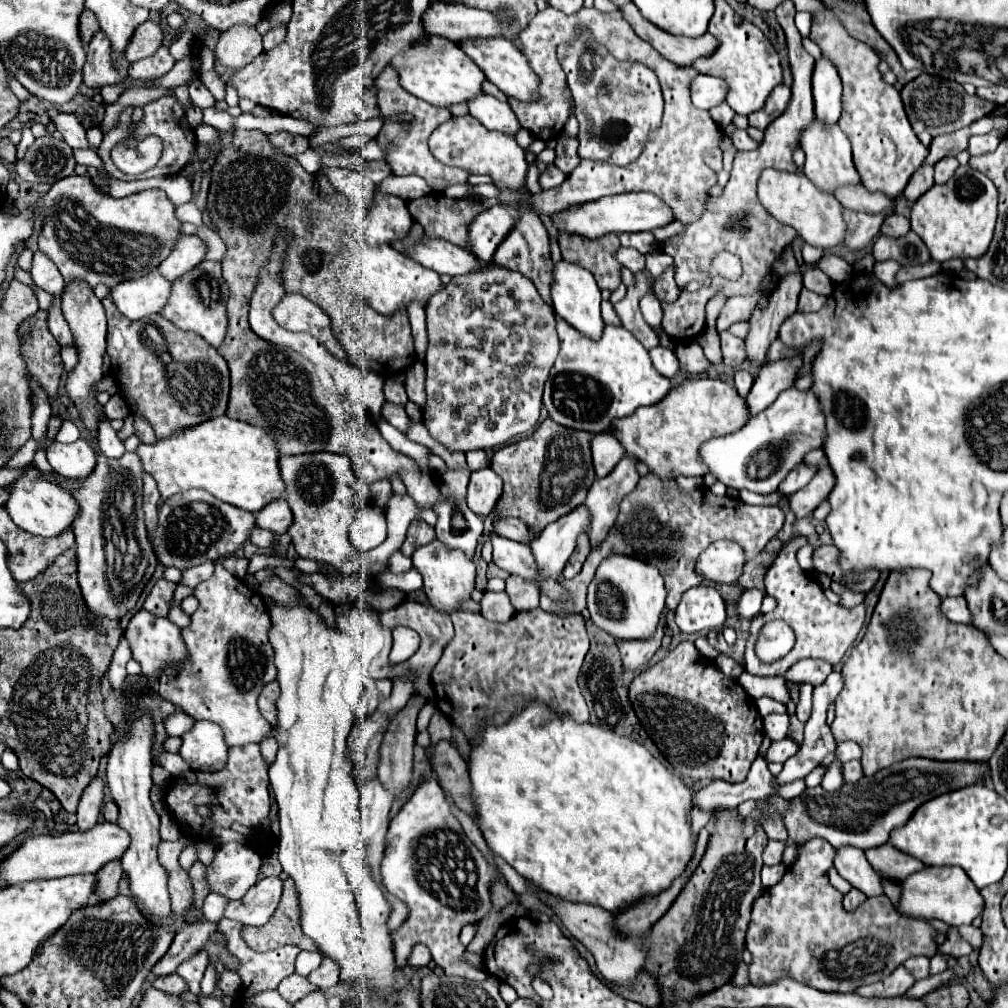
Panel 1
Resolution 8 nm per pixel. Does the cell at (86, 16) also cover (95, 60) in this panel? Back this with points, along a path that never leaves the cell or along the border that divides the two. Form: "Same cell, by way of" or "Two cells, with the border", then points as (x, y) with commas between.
Two cells, with the border (86, 47), (87, 44), (92, 40), (92, 37), (95, 35), (95, 32), (98, 32), (100, 30)

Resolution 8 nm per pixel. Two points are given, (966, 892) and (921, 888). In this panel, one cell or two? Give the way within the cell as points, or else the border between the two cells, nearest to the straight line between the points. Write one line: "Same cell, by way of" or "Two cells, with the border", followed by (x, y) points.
Same cell, by way of (946, 886)

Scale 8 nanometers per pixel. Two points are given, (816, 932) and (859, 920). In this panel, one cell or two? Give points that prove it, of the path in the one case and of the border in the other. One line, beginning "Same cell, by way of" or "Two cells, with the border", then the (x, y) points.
Same cell, by way of (828, 940)

